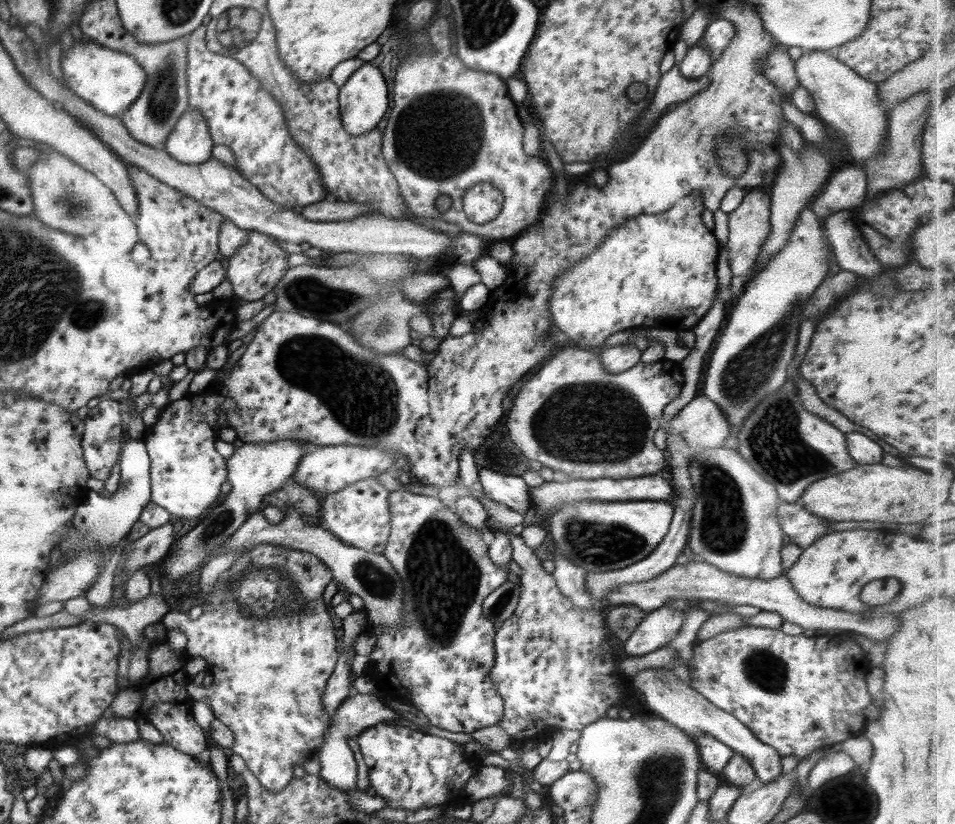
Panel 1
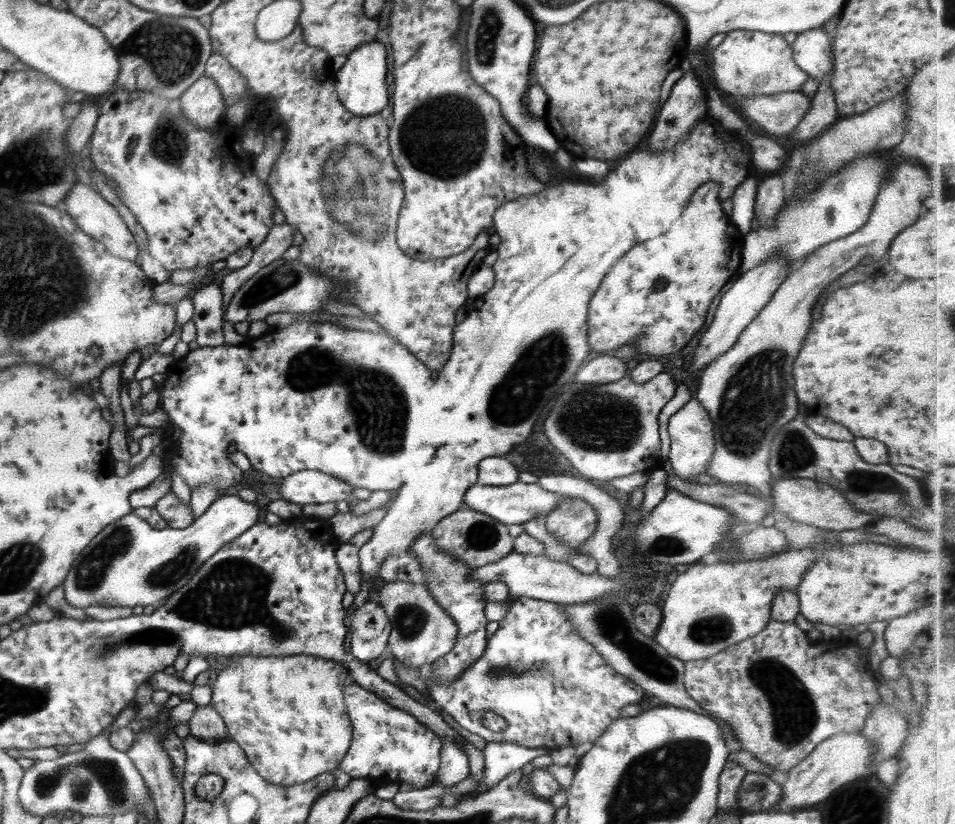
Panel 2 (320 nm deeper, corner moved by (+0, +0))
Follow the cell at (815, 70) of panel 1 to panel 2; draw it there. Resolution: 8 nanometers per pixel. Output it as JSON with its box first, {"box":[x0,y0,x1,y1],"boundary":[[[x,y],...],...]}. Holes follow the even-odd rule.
{"box":[791,27,833,82],"boundary":[[[820,27],[798,33],[791,44],[794,62],[819,82],[830,76],[830,70],[833,72],[829,39],[830,36]]]}

